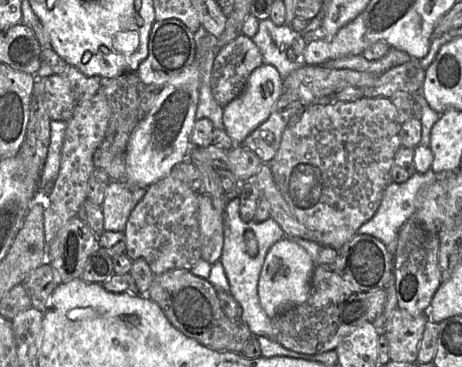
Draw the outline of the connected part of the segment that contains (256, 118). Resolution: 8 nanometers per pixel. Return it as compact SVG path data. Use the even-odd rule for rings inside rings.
M263 63L248 78L243 92L223 107L224 130L234 145L241 145L245 138L268 119L283 93L283 79L278 70Z

